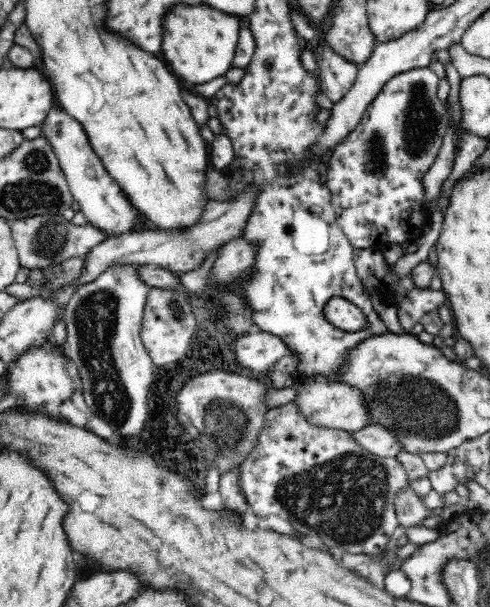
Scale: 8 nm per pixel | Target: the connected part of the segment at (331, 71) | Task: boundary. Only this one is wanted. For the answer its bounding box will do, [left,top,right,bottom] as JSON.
[316,42,364,102]

